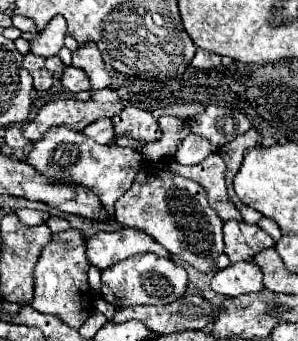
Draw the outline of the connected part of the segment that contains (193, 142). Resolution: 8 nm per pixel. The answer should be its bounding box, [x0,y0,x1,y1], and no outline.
[177,134,211,164]

